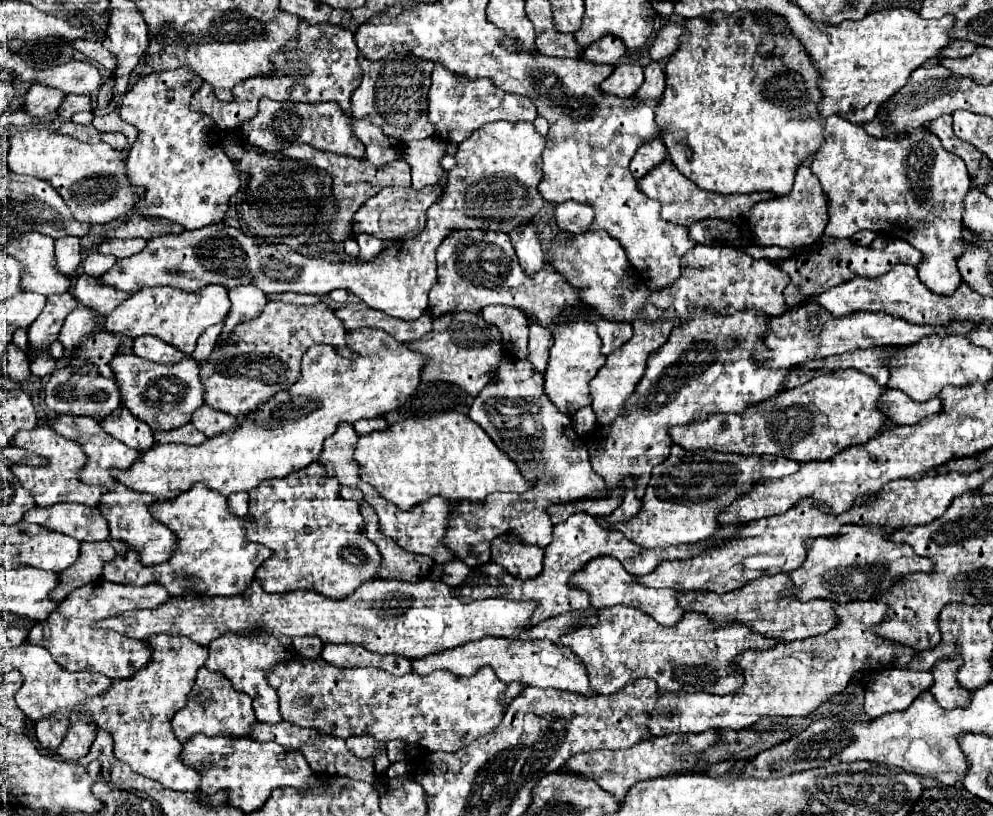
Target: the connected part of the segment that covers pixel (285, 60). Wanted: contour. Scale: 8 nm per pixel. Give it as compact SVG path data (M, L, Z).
M303 24L299 28L297 44L291 44L285 50L285 56L277 56L277 76L265 76L265 78L253 78L245 80L245 84L237 84L233 88L233 94L237 100L231 104L217 100L213 96L213 90L209 84L203 84L191 98L191 108L201 110L207 116L215 120L215 124L221 130L235 130L243 122L251 120L257 114L257 104L263 96L271 100L291 100L291 102L337 102L341 110L349 116L349 96L353 88L361 82L361 68L357 64L359 48L355 44L355 38L351 32L345 32L343 28L333 28L331 24Z

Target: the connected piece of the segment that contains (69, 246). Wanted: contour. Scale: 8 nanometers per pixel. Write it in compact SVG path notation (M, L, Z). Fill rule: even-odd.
M65 236L55 240L55 268L73 278L77 266L81 262L81 250L79 250L79 238Z

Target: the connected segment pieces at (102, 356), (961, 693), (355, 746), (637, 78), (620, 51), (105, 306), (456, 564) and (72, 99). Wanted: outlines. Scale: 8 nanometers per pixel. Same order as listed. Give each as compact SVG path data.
M93 332L95 336L89 336L75 352L75 358L71 360L71 364L81 364L81 360L89 360L99 364L101 368L101 376L115 380L115 374L109 366L111 358L117 352L119 346L119 338L111 336L109 332Z
M941 660L941 664L935 664L931 668L935 680L931 692L943 708L955 708L969 700L969 692L965 688L957 688L957 680L953 680L957 664L961 664L961 660Z
M355 736L355 738L347 738L345 740L347 742L347 748L355 754L355 756L359 756L359 758L367 758L367 756L373 756L373 754L377 754L377 742L373 740L373 738L369 738L369 736Z
M619 64L613 74L603 80L601 90L615 94L619 98L629 98L637 92L637 88L645 82L643 68L639 64Z
M605 36L605 38L601 38L601 42L591 44L591 46L581 54L581 60L593 62L593 64L615 66L625 52L627 52L627 48L625 48L625 44L621 44L621 40L617 40L617 38L613 38L613 36Z
M85 274L75 278L71 294L77 298L77 302L97 310L101 316L113 312L113 308L127 298L125 292L113 292L113 288L105 288L105 284L93 284L93 276Z
M455 558L455 560L451 560L447 566L443 566L445 568L445 578L441 578L445 584L449 584L449 586L461 586L461 580L467 580L467 576L469 576L469 572L471 572L471 568L463 562L463 560L459 560L459 558Z
M67 94L67 96L65 96L65 102L63 102L61 108L59 108L59 116L69 120L73 114L83 112L83 110L91 110L91 102L87 102L87 96Z

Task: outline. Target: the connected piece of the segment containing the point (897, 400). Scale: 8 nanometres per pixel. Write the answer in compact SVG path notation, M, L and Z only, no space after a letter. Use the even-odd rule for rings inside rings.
M889 390L881 396L881 408L889 412L889 418L897 424L917 424L929 414L939 414L943 410L941 398L931 398L927 402L915 402L901 390Z

